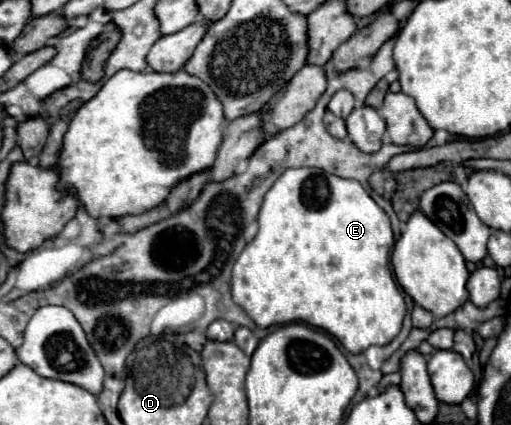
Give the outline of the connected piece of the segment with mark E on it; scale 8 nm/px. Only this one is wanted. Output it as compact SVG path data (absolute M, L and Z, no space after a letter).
M315 167L289 169L265 193L265 199L263 199L263 205L261 205L257 221L259 221L259 231L257 231L255 239L251 243L247 243L247 247L243 249L239 259L235 261L233 279L231 279L231 295L233 295L233 301L239 307L243 307L247 311L247 315L259 327L265 329L265 327L271 327L271 325L285 325L285 323L303 321L303 323L307 323L311 327L323 329L329 335L333 335L349 353L361 353L371 345L387 345L399 335L401 323L403 323L403 317L405 317L405 301L403 301L403 295L399 293L399 289L395 285L395 279L393 279L393 273L389 269L389 255L391 255L391 247L395 243L393 229L391 229L387 213L369 197L367 191L361 191L361 185L357 181L341 179L337 175L325 173L325 171L315 169Z

